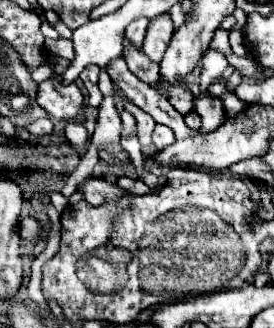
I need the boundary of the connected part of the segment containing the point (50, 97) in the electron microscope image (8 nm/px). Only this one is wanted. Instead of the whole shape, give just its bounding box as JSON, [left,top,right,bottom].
[36,78,84,122]

